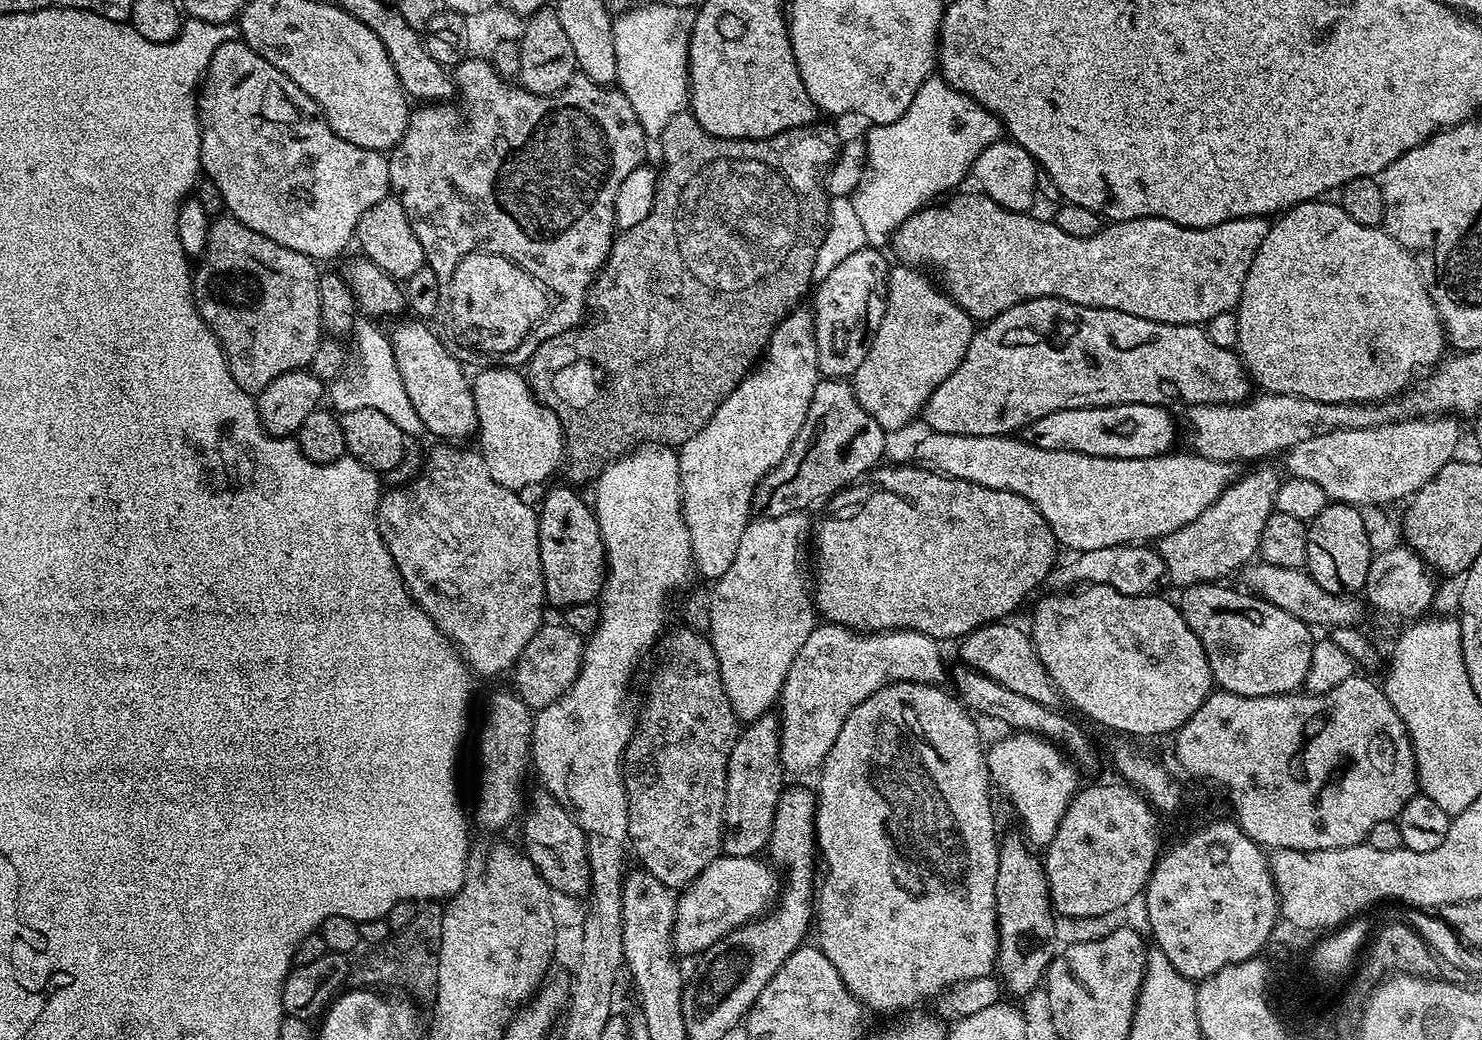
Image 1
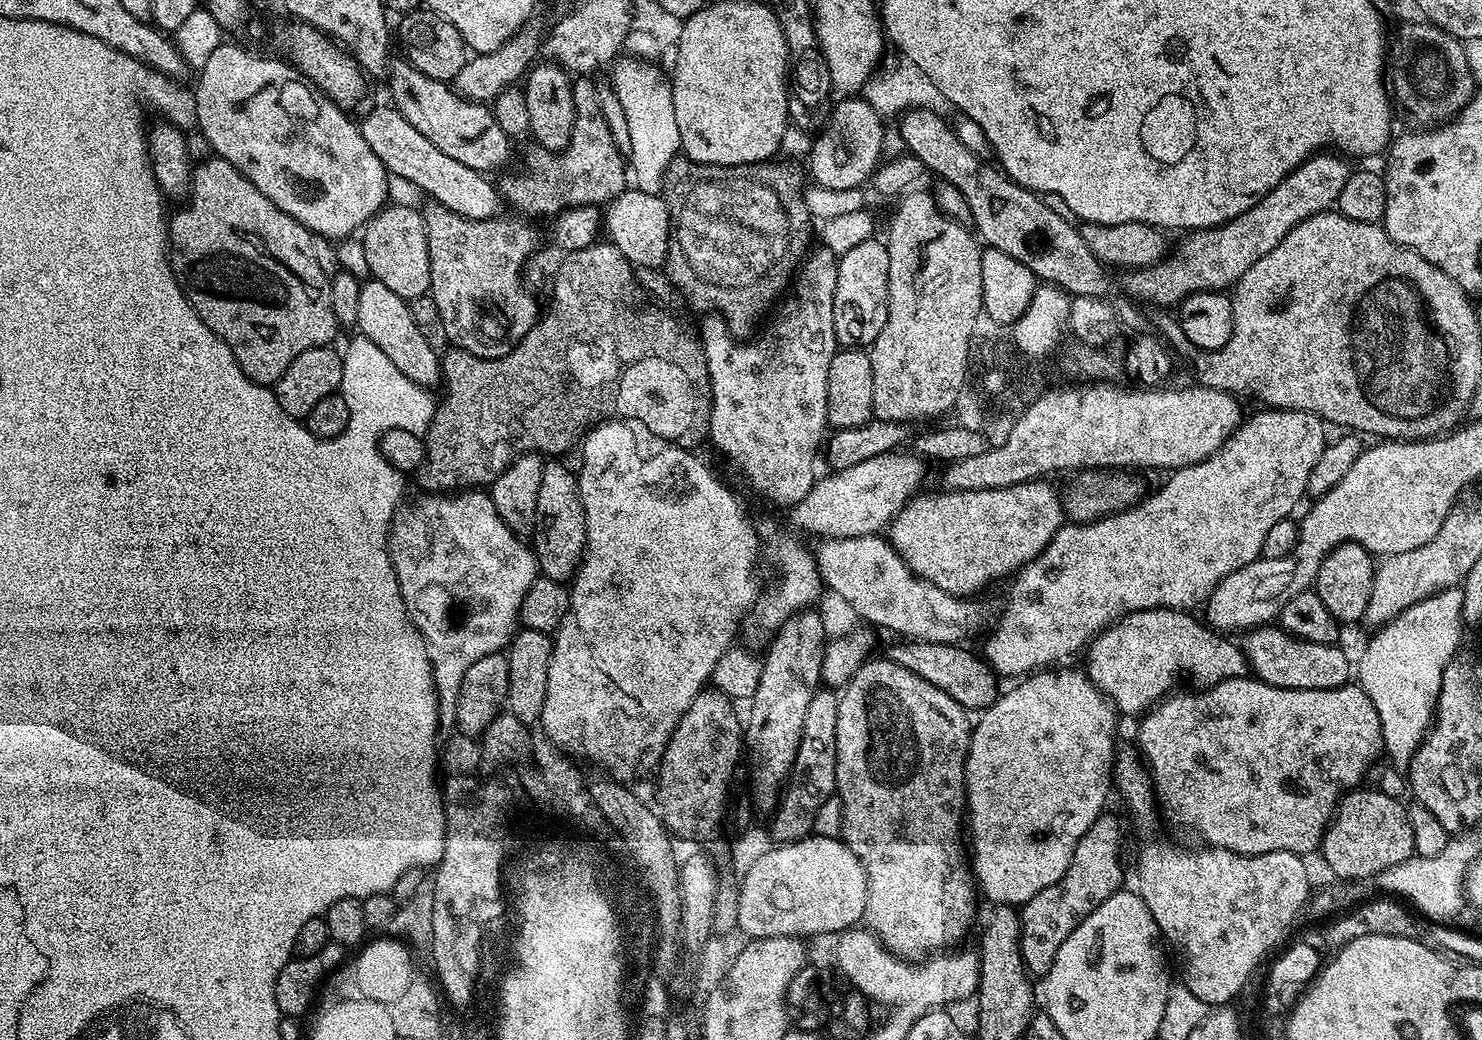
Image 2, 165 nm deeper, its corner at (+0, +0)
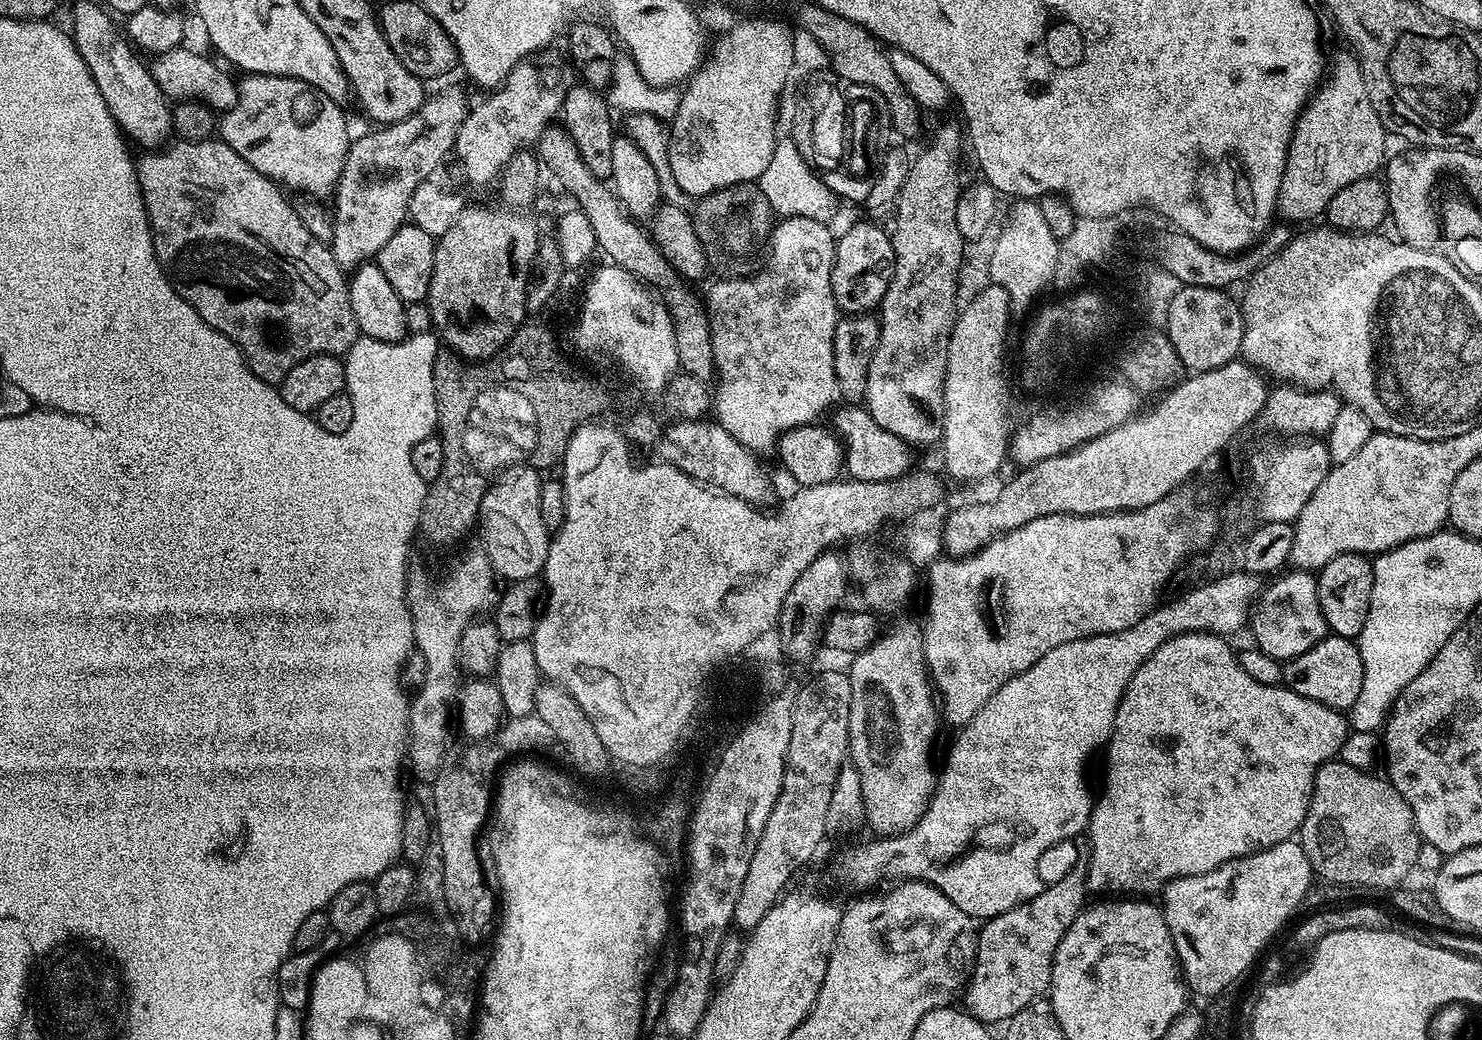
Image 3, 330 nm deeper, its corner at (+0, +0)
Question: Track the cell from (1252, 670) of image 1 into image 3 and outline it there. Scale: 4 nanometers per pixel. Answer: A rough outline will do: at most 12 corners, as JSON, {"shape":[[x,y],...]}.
{"shape":[[1329,634],[1286,664],[1286,687],[1351,710],[1362,694],[1355,639]]}

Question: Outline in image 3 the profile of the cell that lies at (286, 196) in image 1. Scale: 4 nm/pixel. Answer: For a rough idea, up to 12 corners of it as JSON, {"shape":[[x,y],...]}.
{"shape":[[248,74],[218,136],[258,174],[324,198],[350,143],[306,82]]}

